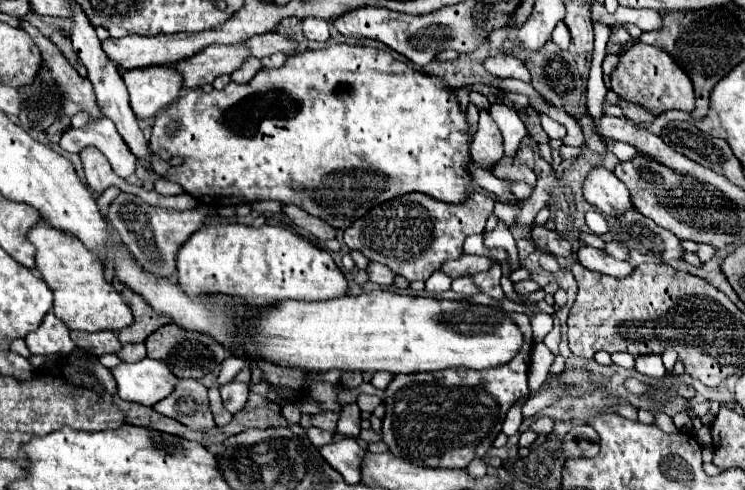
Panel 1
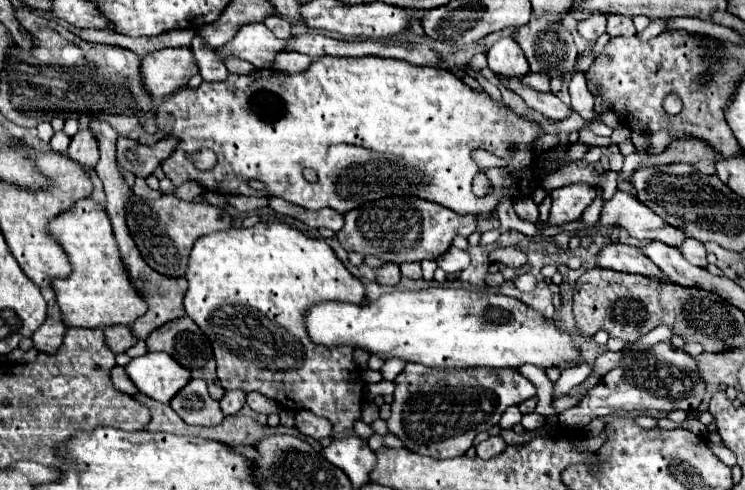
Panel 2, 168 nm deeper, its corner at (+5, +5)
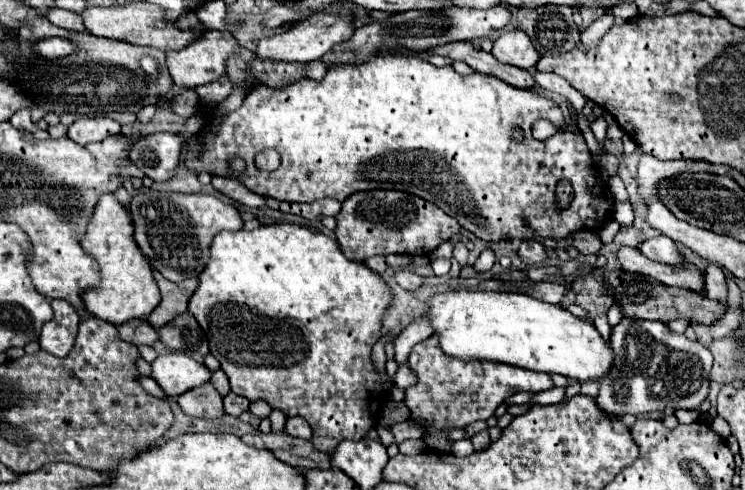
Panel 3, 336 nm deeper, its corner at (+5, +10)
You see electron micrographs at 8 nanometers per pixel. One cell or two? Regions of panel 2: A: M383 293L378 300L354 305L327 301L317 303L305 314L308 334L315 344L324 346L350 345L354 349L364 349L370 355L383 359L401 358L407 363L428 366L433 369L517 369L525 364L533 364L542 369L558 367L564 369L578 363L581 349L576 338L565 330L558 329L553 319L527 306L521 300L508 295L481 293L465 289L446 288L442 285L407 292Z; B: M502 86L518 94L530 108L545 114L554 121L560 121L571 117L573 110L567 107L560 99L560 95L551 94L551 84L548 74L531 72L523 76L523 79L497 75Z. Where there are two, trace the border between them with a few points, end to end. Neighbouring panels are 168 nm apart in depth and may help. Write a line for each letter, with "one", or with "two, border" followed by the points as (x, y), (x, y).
A: one
B: two, border (521, 80), (533, 88), (550, 92)

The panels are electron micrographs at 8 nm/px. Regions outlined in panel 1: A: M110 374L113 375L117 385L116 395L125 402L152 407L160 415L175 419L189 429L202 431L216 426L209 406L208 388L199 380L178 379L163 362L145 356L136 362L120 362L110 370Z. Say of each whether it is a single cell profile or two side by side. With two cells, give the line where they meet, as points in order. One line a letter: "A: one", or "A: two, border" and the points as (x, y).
A: two, border (178, 379), (170, 393), (151, 406)

